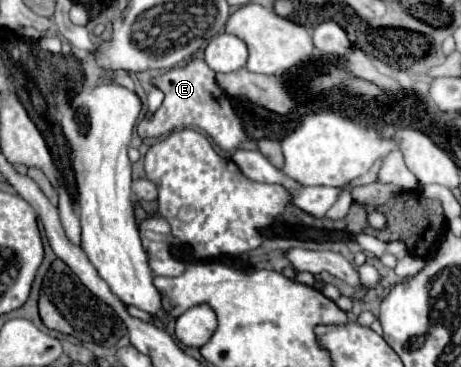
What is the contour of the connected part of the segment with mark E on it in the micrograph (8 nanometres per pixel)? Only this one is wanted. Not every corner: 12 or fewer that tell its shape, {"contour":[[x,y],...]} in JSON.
{"contour":[[202,59],[150,83],[164,93],[140,137],[192,127],[224,151],[246,139],[242,119]]}

